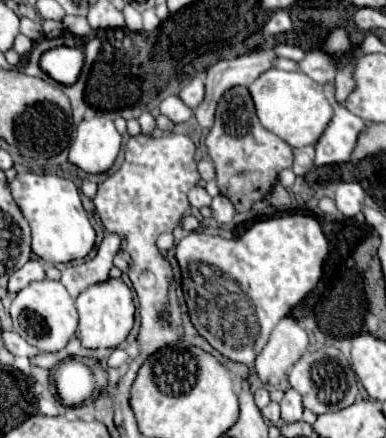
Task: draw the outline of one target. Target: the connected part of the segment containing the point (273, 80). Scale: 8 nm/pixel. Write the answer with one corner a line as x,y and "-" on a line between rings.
270,68
262,72
250,86
250,96
256,108
256,114
266,130
282,138
292,148
300,148
306,144
316,144
322,128
330,122
332,106
326,100
322,86
314,84
310,76
302,72
284,72
278,68

